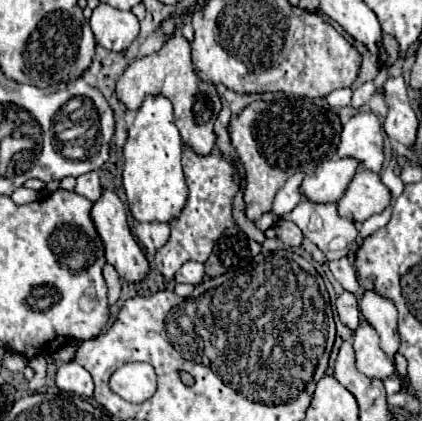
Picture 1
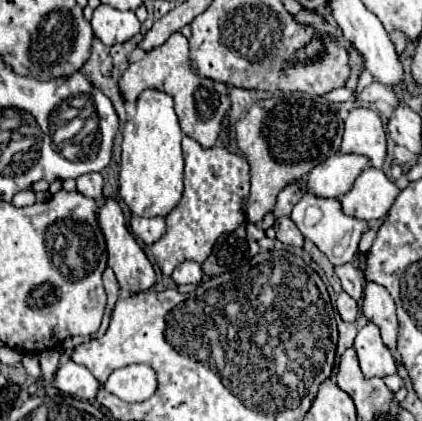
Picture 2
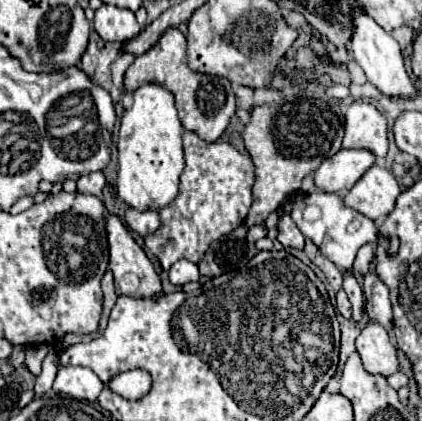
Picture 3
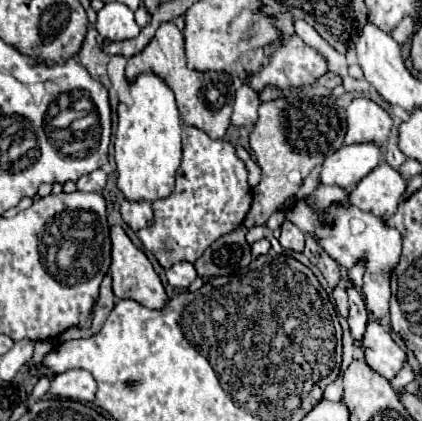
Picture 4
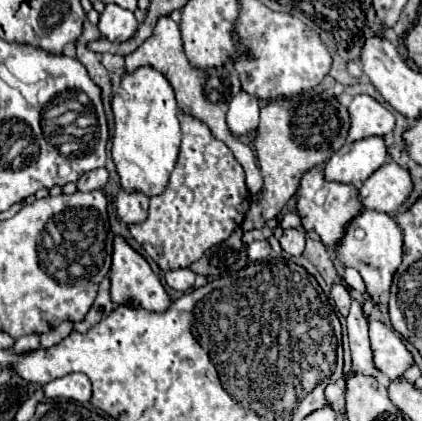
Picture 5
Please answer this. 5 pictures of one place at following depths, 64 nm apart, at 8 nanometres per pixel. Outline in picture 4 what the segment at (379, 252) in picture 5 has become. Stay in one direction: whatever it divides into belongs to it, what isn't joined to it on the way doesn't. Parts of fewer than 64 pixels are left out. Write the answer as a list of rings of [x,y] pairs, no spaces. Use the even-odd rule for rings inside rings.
[[[298,200],[290,210],[286,210],[286,218],[294,222],[304,234],[314,234],[322,250],[340,266],[350,268],[360,258],[366,258],[368,264],[362,286],[366,308],[376,320],[388,318],[388,300],[390,300],[388,276],[392,268],[398,264],[402,250],[402,238],[396,228],[388,228],[380,218],[376,218],[370,212],[362,212],[352,204],[340,204],[340,208],[332,208],[332,212],[324,212],[324,216],[316,216],[316,212],[312,212],[312,208],[304,204],[304,200]]]

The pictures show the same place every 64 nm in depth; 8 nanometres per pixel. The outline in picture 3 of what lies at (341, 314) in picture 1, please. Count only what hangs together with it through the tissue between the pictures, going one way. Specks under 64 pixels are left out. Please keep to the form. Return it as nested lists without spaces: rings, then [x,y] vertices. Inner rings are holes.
[[[340,290],[340,292],[336,294],[336,306],[338,306],[340,314],[342,314],[346,320],[352,318],[352,304],[350,304],[350,300],[348,300],[348,296],[346,296],[344,290]]]

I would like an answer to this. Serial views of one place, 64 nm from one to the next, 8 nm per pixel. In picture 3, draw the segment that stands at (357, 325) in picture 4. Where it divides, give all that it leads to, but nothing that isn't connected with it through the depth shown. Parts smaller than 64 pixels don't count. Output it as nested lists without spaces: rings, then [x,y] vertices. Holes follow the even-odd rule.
[[[350,270],[344,272],[344,292],[348,294],[348,298],[352,302],[352,308],[354,308],[352,320],[358,322],[362,318],[362,312],[364,312],[364,294],[362,294],[360,282],[354,278],[354,274]]]

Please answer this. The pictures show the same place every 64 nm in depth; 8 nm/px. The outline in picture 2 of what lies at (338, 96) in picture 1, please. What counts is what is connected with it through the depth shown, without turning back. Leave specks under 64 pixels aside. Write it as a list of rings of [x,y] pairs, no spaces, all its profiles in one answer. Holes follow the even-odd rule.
[[[336,88],[336,90],[332,90],[332,92],[328,92],[328,94],[326,94],[326,100],[340,104],[340,102],[352,100],[352,92],[350,92],[348,88]]]

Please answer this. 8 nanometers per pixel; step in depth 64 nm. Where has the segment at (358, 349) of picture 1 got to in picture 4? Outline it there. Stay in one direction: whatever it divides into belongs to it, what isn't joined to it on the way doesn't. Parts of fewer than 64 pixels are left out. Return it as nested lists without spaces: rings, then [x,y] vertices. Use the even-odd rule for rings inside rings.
[[[378,320],[368,322],[364,340],[360,340],[360,348],[364,352],[366,364],[388,380],[392,380],[396,372],[406,364],[404,350],[394,342],[392,334],[384,330]]]

